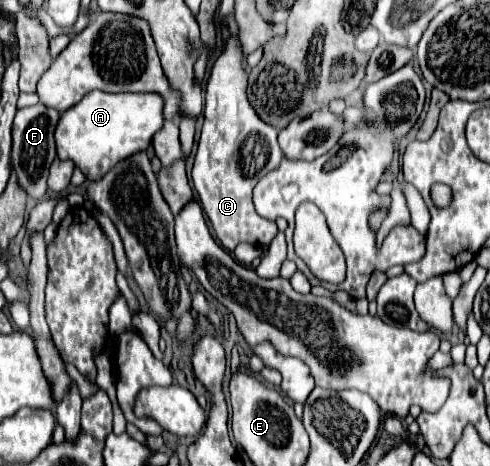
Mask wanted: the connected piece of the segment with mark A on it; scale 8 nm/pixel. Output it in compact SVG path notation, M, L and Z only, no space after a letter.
M93 90L73 108L61 114L55 130L57 156L73 160L89 182L101 180L119 160L143 152L153 144L155 132L163 128L163 98L147 94L109 94Z

